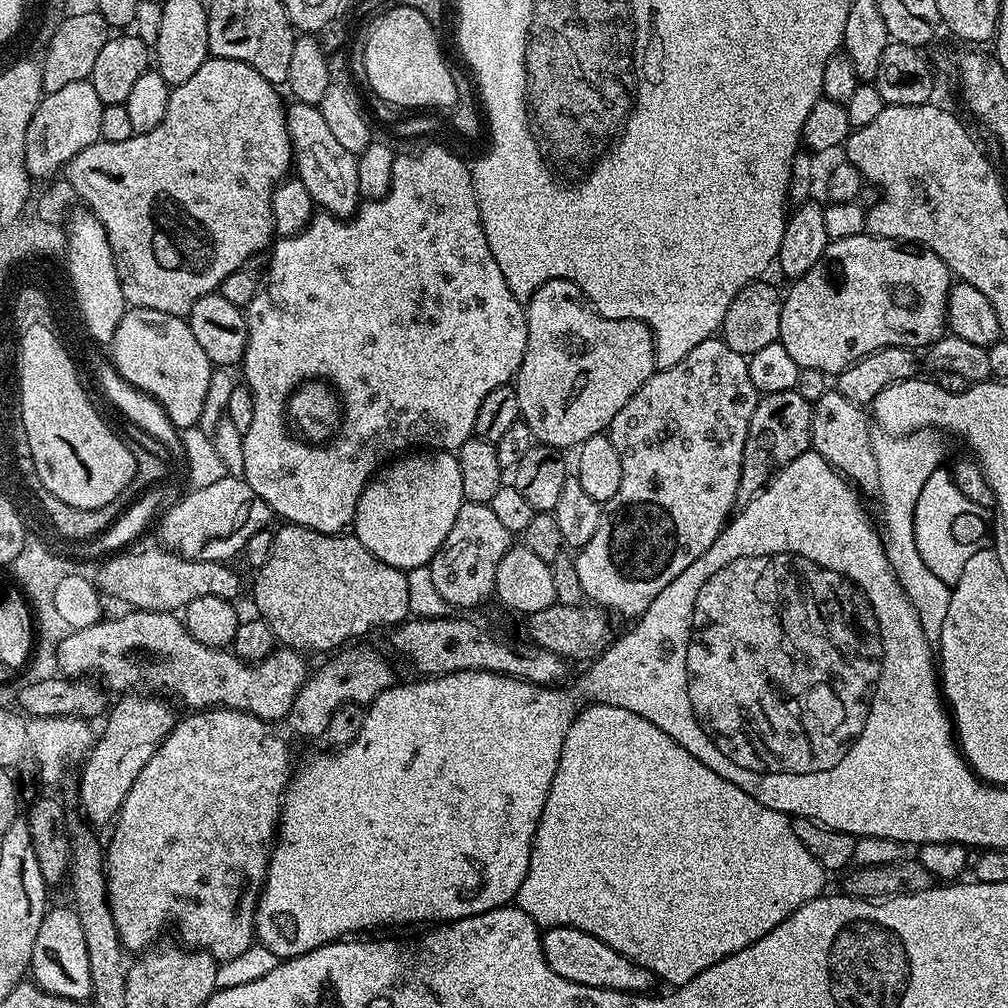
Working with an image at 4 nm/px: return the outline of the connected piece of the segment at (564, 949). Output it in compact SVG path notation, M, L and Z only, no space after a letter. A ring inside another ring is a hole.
M550 928L543 933L542 950L550 970L562 978L570 978L570 982L578 982L582 986L598 986L623 992L647 993L654 983L650 970L635 964L630 958L618 954L610 946L603 944L598 938L586 934L577 928Z

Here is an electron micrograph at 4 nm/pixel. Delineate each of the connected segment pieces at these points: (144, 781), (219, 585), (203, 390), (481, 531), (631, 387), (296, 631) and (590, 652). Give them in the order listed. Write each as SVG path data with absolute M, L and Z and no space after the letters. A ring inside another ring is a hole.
M213 708L196 710L188 717L177 719L172 732L158 746L154 758L142 766L142 774L134 778L134 786L126 794L120 811L116 814L114 827L111 829L112 841L106 844L106 873L108 883L108 904L113 912L114 924L120 935L123 947L132 954L140 954L153 947L161 939L167 924L176 924L185 945L193 950L209 952L218 962L238 958L247 948L251 948L256 934L256 903L260 901L260 891L264 889L264 879L268 873L268 860L272 857L272 845L278 835L280 805L288 790L289 781L294 773L292 752L288 744L272 732L273 725L247 712L237 712L235 708Z
M163 547L148 548L145 552L125 551L105 559L100 573L94 576L94 583L105 597L117 596L129 609L141 612L179 613L194 598L222 598L233 602L239 601L240 591L245 591L246 584L227 563L218 560L187 560Z
M129 307L122 322L118 322L118 330L112 339L110 351L110 360L120 377L158 401L161 410L167 414L177 430L194 428L201 423L200 415L208 404L208 391L212 388L214 365L210 358L206 358L206 350L198 346L198 338L194 338L185 317L162 314L162 310Z
M463 503L458 516L441 548L427 565L434 578L434 587L453 609L476 608L483 600L492 600L496 591L498 562L513 547L513 533L498 522L494 510L487 504Z
M547 280L547 282L526 301L526 315L528 317L526 354L524 355L522 366L516 371L514 377L514 387L516 389L516 397L518 398L518 406L520 407L523 423L530 426L533 441L557 450L565 450L564 448L575 449L582 442L586 442L586 438L594 438L595 436L601 435L605 430L611 429L614 414L618 414L618 410L622 410L622 406L626 406L626 402L630 402L630 398L633 394L651 378L653 372L657 371L656 347L654 346L652 332L641 320L602 318L602 314L595 312L588 300L580 293L578 285L569 280Z
M290 523L280 527L284 528L275 529L270 558L266 558L266 566L255 573L256 581L250 584L250 592L252 588L252 600L260 611L257 612L259 619L270 626L283 647L295 648L304 654L331 653L352 642L347 640L352 640L355 636L364 636L375 628L388 630L409 619L410 597L406 591L408 573L403 568L395 568L374 558L374 554L370 554L370 550L362 546L355 534L331 536Z
M588 602L578 604L551 604L546 610L527 613L528 636L537 648L558 654L566 662L584 660L591 662L603 654L614 639L609 613L599 606Z

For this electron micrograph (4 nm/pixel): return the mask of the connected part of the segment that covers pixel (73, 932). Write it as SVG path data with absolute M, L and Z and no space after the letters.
M52 906L44 913L42 926L38 926L38 938L34 938L30 976L39 988L55 996L82 1001L87 1001L91 997L92 986L86 939L82 934L76 909L72 906L67 908Z

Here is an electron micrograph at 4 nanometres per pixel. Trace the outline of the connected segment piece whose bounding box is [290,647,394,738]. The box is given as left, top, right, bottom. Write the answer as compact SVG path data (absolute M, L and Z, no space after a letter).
M351 648L344 650L349 652L336 654L341 656L333 655L333 660L322 665L317 672L315 669L298 690L290 713L292 728L298 735L323 737L331 716L344 704L367 706L378 693L392 687L392 668L384 661L382 653L372 648Z

